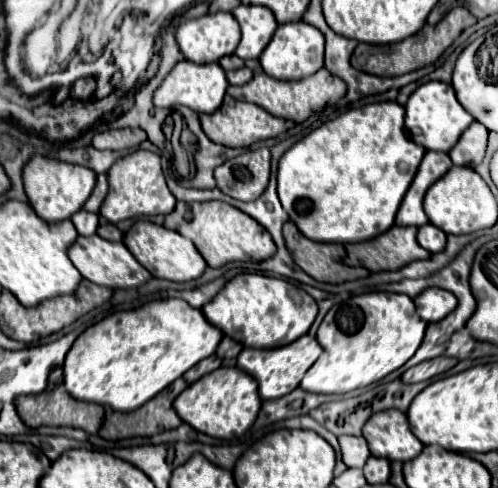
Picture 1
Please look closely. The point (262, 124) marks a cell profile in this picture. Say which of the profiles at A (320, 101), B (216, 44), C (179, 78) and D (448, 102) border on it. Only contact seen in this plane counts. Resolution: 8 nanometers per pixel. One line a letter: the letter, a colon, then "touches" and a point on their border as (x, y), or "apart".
A: touches (263, 108)
B: apart
C: touches (216, 109)
D: apart

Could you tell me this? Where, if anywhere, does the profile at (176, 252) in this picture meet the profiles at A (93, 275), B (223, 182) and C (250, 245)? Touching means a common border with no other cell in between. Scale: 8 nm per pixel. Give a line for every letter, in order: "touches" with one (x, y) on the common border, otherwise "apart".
A: touches (135, 258)
B: apart
C: touches (190, 240)

